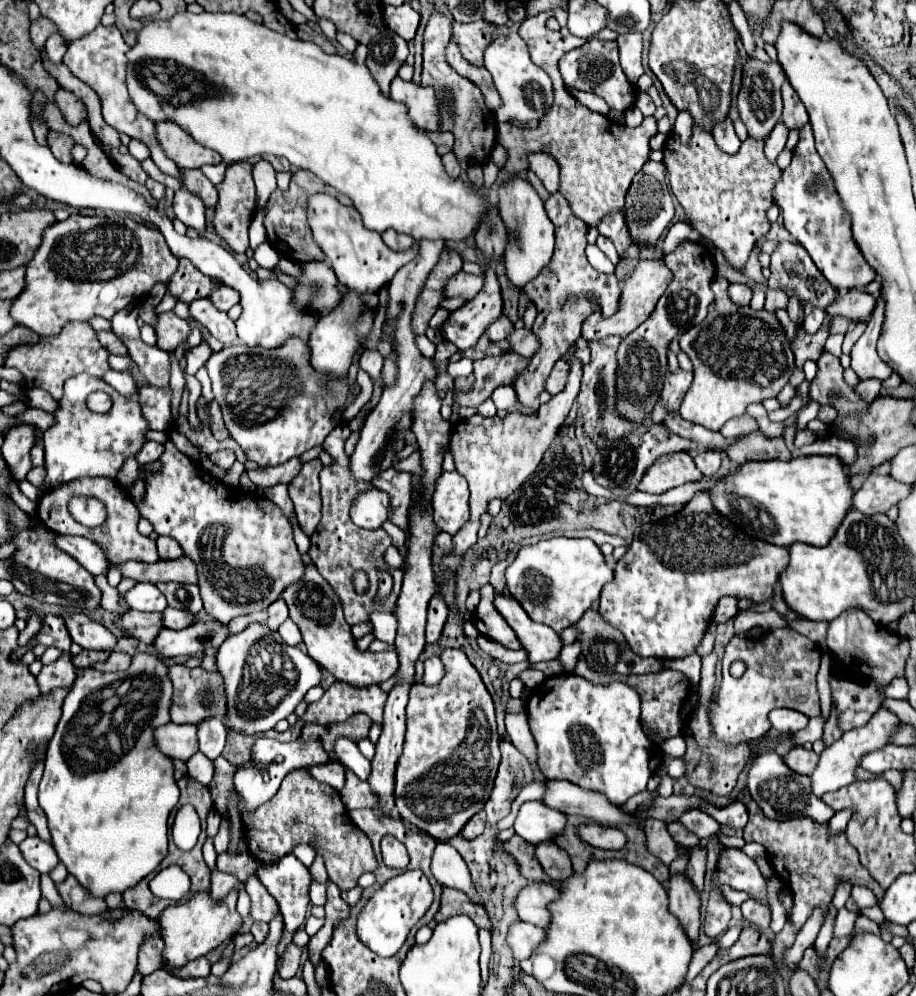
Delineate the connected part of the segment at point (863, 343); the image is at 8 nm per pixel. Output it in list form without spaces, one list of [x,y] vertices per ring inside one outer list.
[[[877,299],[877,307],[867,323],[865,333],[861,335],[861,339],[853,345],[851,351],[851,369],[857,373],[859,381],[867,381],[867,379],[877,379],[877,381],[885,381],[891,377],[891,367],[887,367],[879,355],[877,355],[877,339],[881,333],[881,325],[883,325],[883,299]]]

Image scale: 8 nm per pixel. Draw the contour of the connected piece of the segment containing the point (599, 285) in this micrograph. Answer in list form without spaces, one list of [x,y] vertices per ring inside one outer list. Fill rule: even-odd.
[[[551,193],[549,199],[545,201],[545,211],[555,225],[555,253],[553,253],[551,263],[539,273],[539,277],[533,283],[527,283],[523,287],[523,291],[531,297],[531,301],[537,307],[537,319],[533,325],[533,333],[539,339],[539,349],[529,359],[527,367],[521,371],[521,375],[515,379],[515,385],[513,385],[517,399],[523,403],[523,407],[531,411],[539,409],[537,397],[543,391],[545,379],[551,367],[555,365],[555,361],[561,359],[581,335],[581,323],[595,311],[595,307],[599,307],[605,317],[613,315],[617,311],[617,303],[621,295],[617,277],[613,273],[605,275],[605,273],[595,271],[589,265],[585,257],[587,225],[579,217],[573,215],[565,197],[561,193]]]

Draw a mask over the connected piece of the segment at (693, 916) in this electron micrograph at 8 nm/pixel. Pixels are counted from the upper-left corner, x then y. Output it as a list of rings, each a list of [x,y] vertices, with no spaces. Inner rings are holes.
[[[677,875],[671,877],[671,889],[669,889],[669,911],[679,919],[685,935],[693,945],[697,945],[699,939],[699,893],[693,889],[693,885],[687,881],[687,877]]]

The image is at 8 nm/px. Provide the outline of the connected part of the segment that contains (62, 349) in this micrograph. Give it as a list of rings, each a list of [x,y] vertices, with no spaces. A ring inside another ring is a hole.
[[[67,323],[67,327],[63,327],[59,335],[41,337],[39,343],[21,343],[19,347],[11,347],[11,351],[7,351],[5,367],[19,369],[27,383],[49,391],[51,397],[59,401],[63,395],[63,383],[69,377],[79,373],[103,377],[103,373],[109,369],[107,357],[109,351],[97,341],[95,331],[89,323]]]

